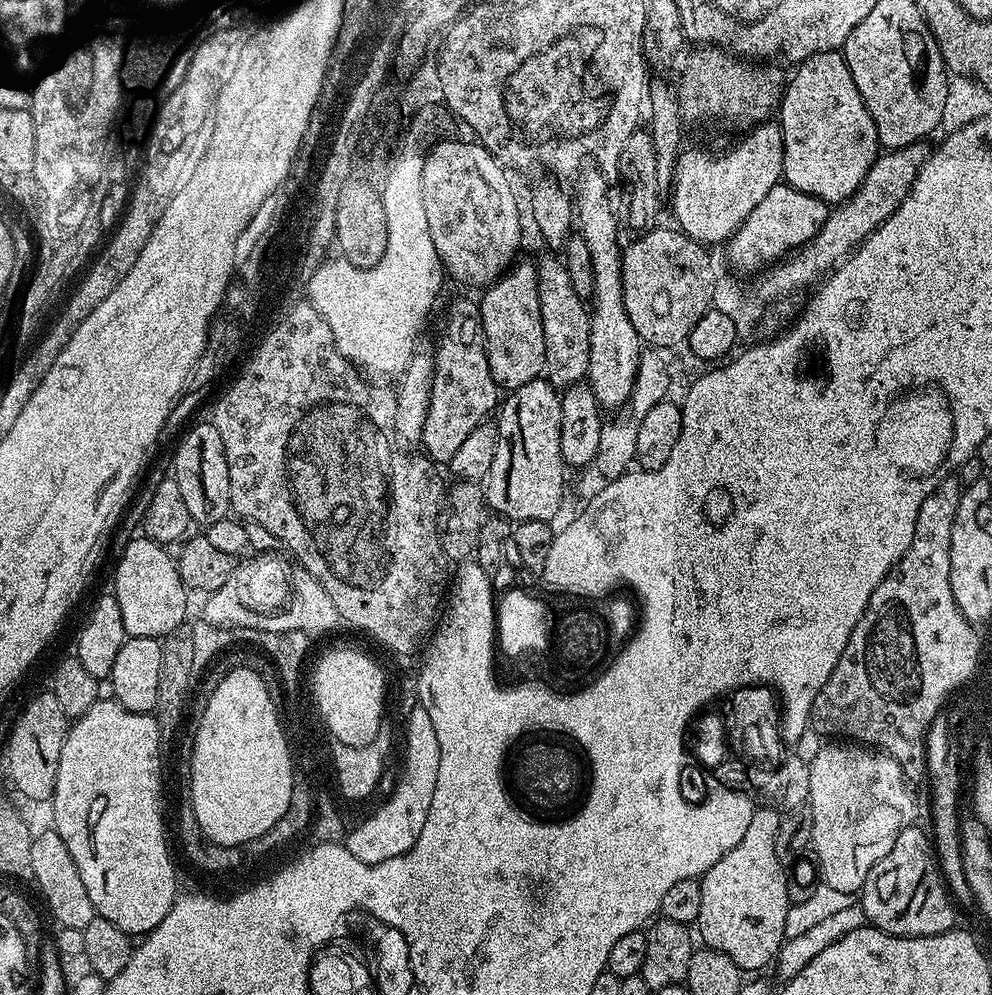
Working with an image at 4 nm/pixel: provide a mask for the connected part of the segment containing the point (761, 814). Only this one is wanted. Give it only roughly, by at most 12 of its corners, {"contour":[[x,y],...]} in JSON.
{"contour":[[777,809],[699,877],[703,947],[744,974],[786,939]]}

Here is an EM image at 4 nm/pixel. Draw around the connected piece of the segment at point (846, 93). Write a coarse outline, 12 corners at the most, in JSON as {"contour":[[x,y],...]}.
{"contour":[[843,51],[800,61],[778,105],[783,183],[829,206],[877,158]]}

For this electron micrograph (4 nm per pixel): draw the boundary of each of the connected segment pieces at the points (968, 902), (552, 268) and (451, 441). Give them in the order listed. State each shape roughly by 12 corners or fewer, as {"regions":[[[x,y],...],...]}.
{"regions":[[[944,720],[927,734],[932,838],[961,908],[975,905],[956,841],[956,763]],[[555,251],[534,257],[544,372],[563,390],[587,377],[590,315]],[[480,305],[435,341],[423,451],[440,466],[497,411]]]}

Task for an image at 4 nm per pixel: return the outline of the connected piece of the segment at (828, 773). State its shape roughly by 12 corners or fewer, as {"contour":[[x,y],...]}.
{"contour":[[825,743],[808,769],[819,879],[859,893],[917,823],[894,758]]}

